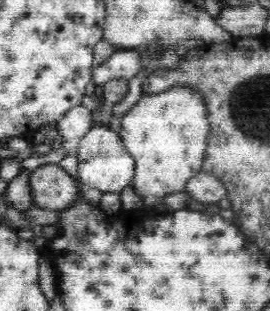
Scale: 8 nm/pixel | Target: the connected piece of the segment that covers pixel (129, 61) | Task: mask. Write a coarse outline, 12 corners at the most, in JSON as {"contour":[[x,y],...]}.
{"contour":[[120,49],[96,67],[93,83],[133,79],[143,71],[139,49]]}

